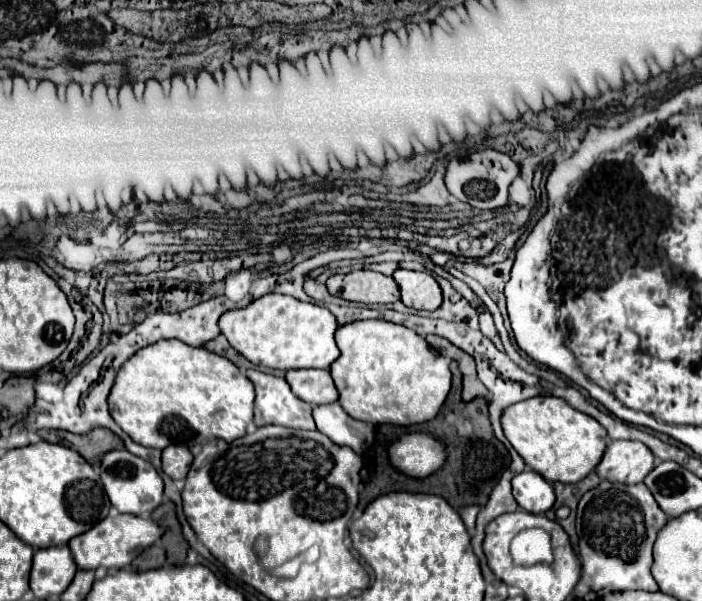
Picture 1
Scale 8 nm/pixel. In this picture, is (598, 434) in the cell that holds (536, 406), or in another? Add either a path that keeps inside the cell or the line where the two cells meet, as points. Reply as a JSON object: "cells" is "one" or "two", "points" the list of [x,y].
{"cells":"one","points":[[576,430],[587,425]]}

